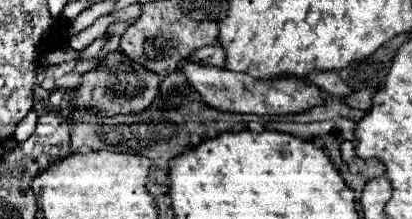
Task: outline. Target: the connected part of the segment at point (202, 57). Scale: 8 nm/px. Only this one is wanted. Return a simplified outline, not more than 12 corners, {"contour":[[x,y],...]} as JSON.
{"contour":[[217,42],[199,48],[191,58],[209,66],[223,66],[225,52]]}

